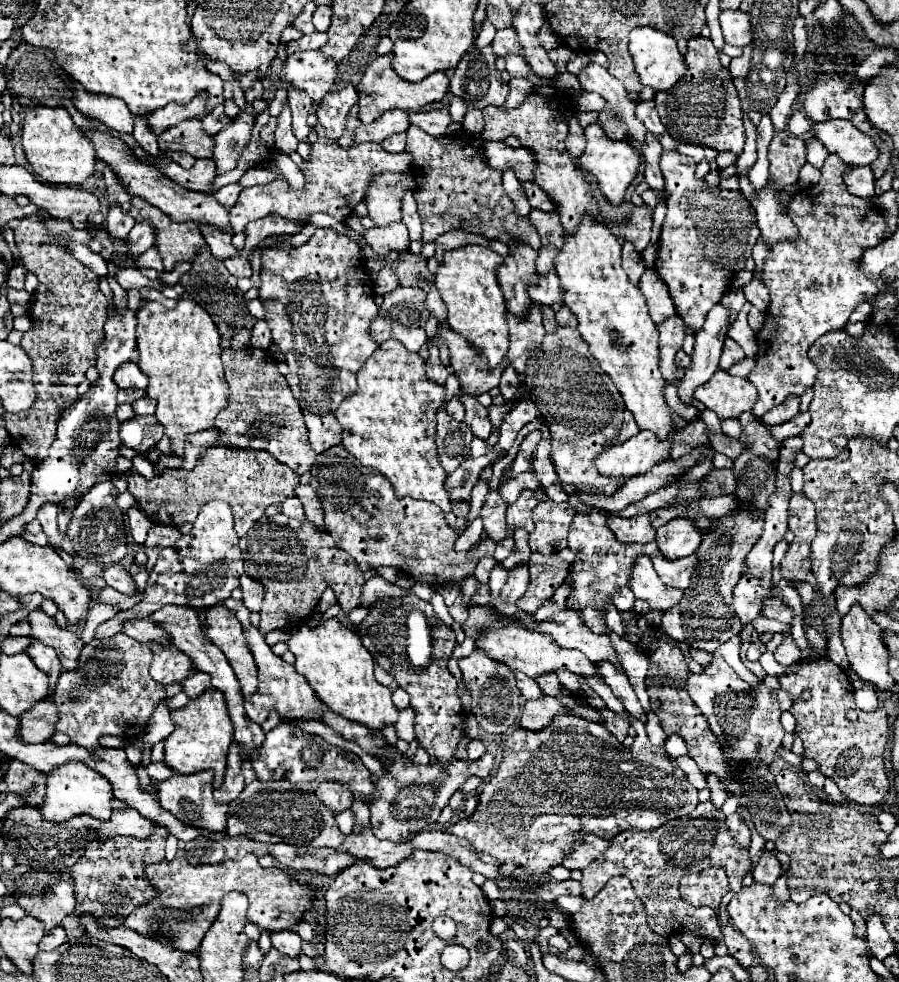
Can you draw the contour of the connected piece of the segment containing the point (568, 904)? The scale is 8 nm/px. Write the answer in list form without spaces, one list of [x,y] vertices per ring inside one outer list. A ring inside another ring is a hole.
[[[561,896],[561,904],[563,904],[571,914],[579,912],[581,906],[583,906],[583,902],[585,902],[583,896]]]

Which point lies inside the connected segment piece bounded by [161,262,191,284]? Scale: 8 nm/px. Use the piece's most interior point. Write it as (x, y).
(172, 277)

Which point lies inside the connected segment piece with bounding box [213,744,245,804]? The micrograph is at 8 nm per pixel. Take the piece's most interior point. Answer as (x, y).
(233, 784)

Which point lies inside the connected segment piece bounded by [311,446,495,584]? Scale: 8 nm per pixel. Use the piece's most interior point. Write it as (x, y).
(366, 519)

